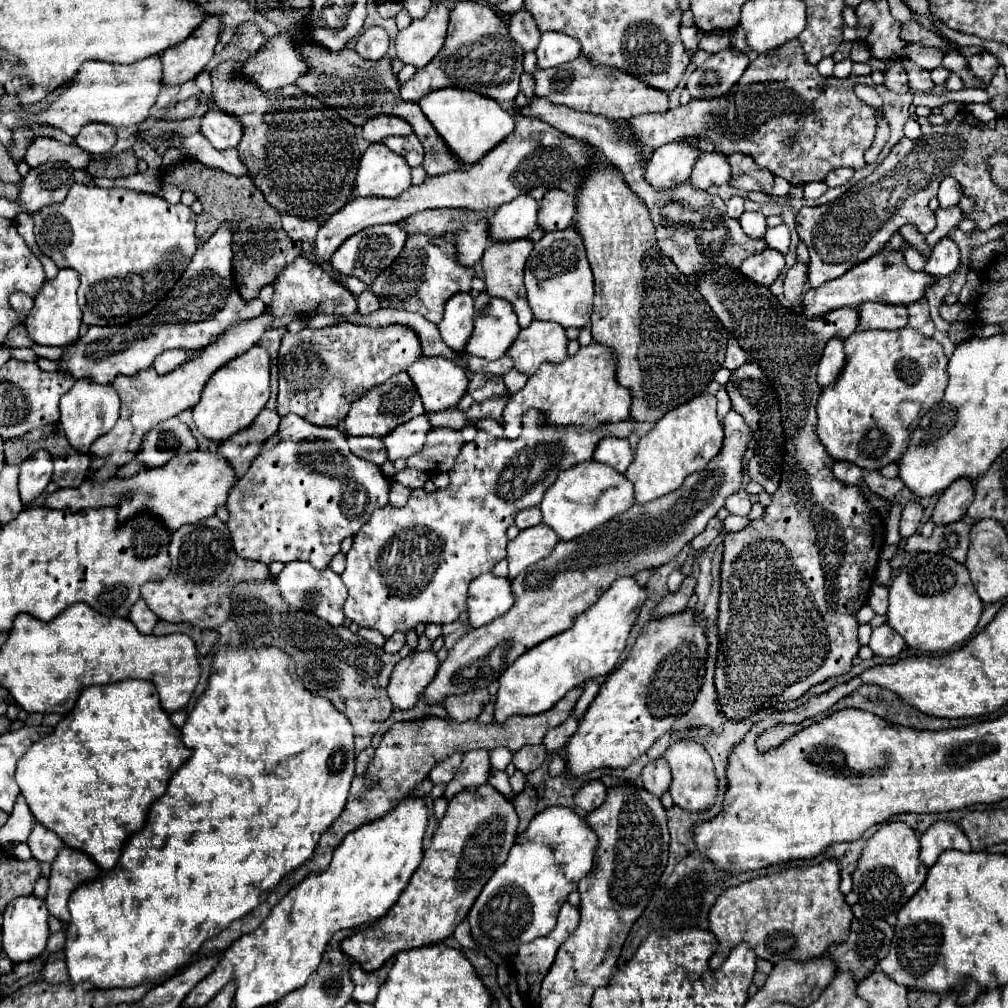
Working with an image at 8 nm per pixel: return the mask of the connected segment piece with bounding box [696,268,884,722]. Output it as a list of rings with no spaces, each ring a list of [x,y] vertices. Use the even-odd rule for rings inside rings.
[[[724,268],[718,272],[708,272],[706,276],[698,276],[698,290],[702,290],[702,296],[706,298],[706,302],[712,306],[714,314],[720,318],[720,322],[726,326],[726,330],[730,334],[736,336],[736,340],[742,344],[744,350],[750,352],[750,356],[754,358],[754,362],[760,364],[760,368],[766,372],[766,376],[770,378],[770,382],[774,384],[778,398],[780,398],[780,412],[782,412],[782,426],[786,432],[786,460],[784,460],[784,472],[782,472],[782,482],[780,488],[776,490],[776,494],[772,496],[772,504],[766,508],[764,518],[750,522],[748,528],[740,530],[740,532],[728,532],[724,536],[724,558],[722,558],[722,584],[720,584],[720,606],[718,606],[718,658],[716,658],[716,672],[714,672],[714,686],[716,686],[716,694],[718,694],[718,710],[728,718],[728,720],[746,720],[748,714],[754,714],[758,710],[764,708],[772,708],[778,706],[782,702],[792,702],[798,700],[804,692],[808,692],[812,686],[822,684],[824,680],[832,678],[832,676],[840,676],[846,674],[852,668],[852,660],[856,658],[858,650],[860,650],[860,642],[858,642],[858,620],[856,620],[856,612],[868,602],[870,598],[870,590],[876,578],[876,566],[880,562],[880,552],[884,548],[884,520],[880,518],[878,512],[874,512],[868,502],[864,502],[860,488],[858,486],[850,486],[840,482],[834,474],[832,474],[832,464],[834,460],[830,458],[830,454],[826,452],[826,448],[822,446],[822,442],[818,440],[816,434],[816,400],[820,396],[820,388],[816,384],[816,370],[818,370],[818,360],[822,356],[822,350],[826,346],[826,342],[830,338],[840,338],[846,340],[850,334],[856,332],[858,326],[858,308],[838,308],[838,312],[830,312],[830,316],[822,316],[822,320],[806,320],[802,314],[792,314],[788,308],[784,308],[772,294],[770,288],[766,286],[758,286],[752,284],[748,280],[742,278],[740,272],[732,270],[732,268]],[[762,540],[776,540],[780,544],[758,544]]]

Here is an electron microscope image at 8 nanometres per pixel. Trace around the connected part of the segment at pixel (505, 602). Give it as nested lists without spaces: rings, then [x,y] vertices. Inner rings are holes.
[[[492,572],[478,576],[470,584],[468,594],[468,614],[472,628],[490,624],[494,618],[502,616],[514,606],[514,594],[510,578],[494,576]]]

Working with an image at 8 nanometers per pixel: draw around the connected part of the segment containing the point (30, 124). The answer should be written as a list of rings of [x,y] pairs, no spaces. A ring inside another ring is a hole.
[[[150,56],[138,60],[134,64],[108,64],[108,62],[84,62],[74,78],[70,80],[68,88],[52,102],[50,108],[40,110],[36,116],[14,124],[12,128],[12,146],[8,148],[8,156],[18,164],[24,162],[26,150],[32,138],[52,134],[36,134],[34,124],[52,126],[66,132],[70,138],[76,138],[80,128],[88,122],[102,122],[110,126],[134,126],[142,124],[148,118],[150,108],[156,102],[158,92],[162,90],[162,62],[158,56]]]

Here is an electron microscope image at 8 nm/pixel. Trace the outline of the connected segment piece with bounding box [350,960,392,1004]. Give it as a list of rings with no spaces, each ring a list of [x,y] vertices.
[[[388,960],[380,970],[376,970],[376,972],[364,972],[360,968],[360,964],[352,962],[352,966],[350,966],[350,978],[354,982],[352,998],[356,1002],[370,1002],[370,1004],[374,1004],[378,988],[386,982],[386,976],[388,976],[390,968],[392,968],[392,962]]]

